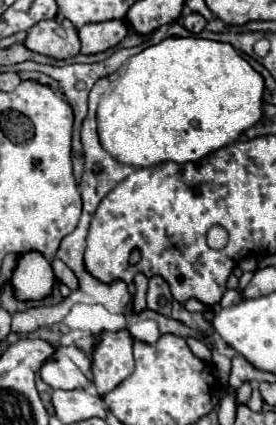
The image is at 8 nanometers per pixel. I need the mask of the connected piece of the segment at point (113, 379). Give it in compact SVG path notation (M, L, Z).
M100 331L94 335L92 345L92 383L100 397L112 391L118 383L134 371L132 335L122 331Z

